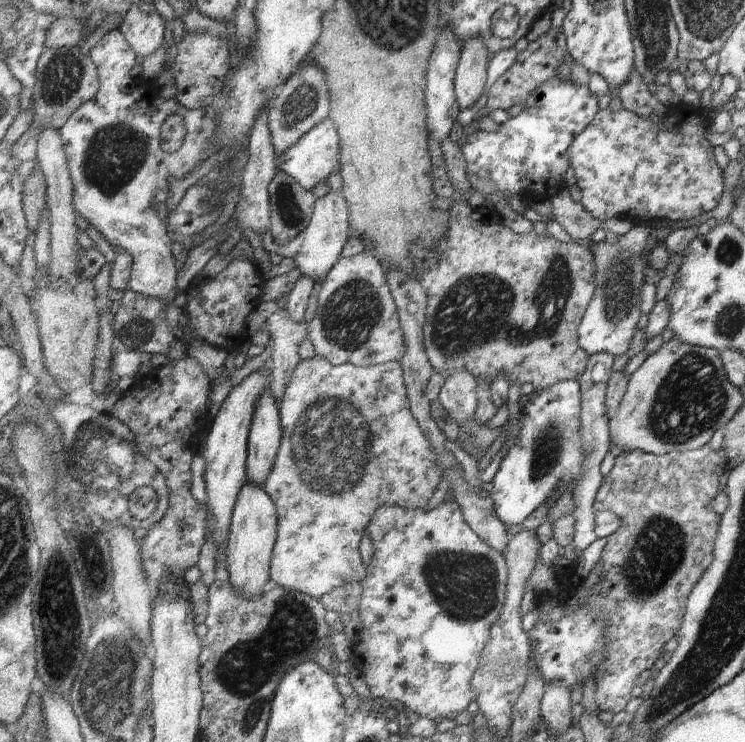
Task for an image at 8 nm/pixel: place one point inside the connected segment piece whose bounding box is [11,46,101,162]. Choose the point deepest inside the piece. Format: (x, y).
(67, 79)

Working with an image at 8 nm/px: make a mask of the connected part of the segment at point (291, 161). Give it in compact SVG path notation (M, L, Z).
M327 119L321 122L317 128L313 128L311 132L307 132L295 146L285 152L285 160L281 164L281 170L293 176L305 190L311 190L319 182L325 182L333 172L340 172L341 144L337 125L331 119Z

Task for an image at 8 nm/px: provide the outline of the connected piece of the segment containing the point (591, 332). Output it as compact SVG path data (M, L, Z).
M643 224L632 225L629 232L625 232L623 236L615 236L616 239L612 243L605 240L603 242L595 242L594 248L589 249L592 253L593 264L596 264L595 270L595 283L596 292L592 296L591 302L588 304L587 310L584 312L583 318L580 320L579 328L576 331L578 338L578 345L584 350L588 356L597 354L597 352L605 352L613 356L620 356L625 354L629 342L635 333L635 324L641 316L639 312L639 287L643 283L643 271L648 267L647 265L647 252L651 248L653 241L652 229Z

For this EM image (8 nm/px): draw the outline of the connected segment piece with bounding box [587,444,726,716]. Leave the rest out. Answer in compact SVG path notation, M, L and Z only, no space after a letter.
M708 444L701 448L690 450L684 453L671 452L664 455L653 455L641 451L631 450L631 452L620 452L617 457L614 458L613 466L609 473L604 476L599 484L599 488L595 494L595 500L593 500L594 511L611 511L615 516L621 520L619 528L612 532L607 537L607 542L603 546L600 552L601 558L601 571L598 576L599 582L597 583L597 590L599 594L593 594L588 597L589 608L593 608L593 616L597 616L597 620L601 620L601 616L609 616L608 632L606 637L608 638L608 662L605 666L605 676L601 676L601 680L597 680L595 683L595 691L593 700L597 706L597 710L603 710L603 712L610 712L612 716L624 710L625 704L630 699L631 688L635 686L635 680L641 672L649 670L654 666L660 664L665 657L665 653L662 649L663 644L677 634L683 613L685 612L685 603L689 592L693 590L693 586L697 584L701 574L705 572L705 569L713 562L713 540L717 536L717 526L719 526L720 515L715 514L711 508L709 508L709 502L717 496L717 480L726 468L726 458L721 450L711 450Z

